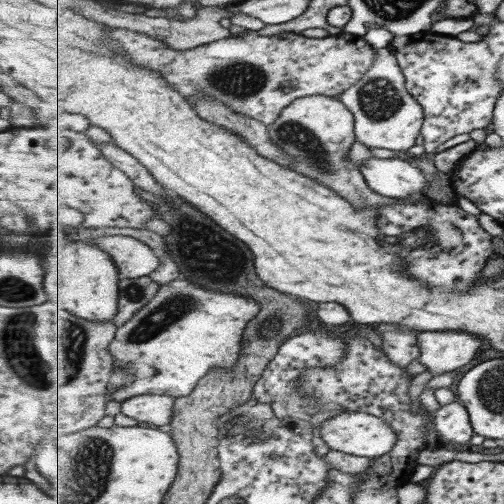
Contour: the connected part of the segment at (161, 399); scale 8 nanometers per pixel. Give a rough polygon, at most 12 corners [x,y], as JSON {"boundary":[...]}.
{"boundary":[[141,395],[122,413],[151,426],[174,422],[176,400]]}

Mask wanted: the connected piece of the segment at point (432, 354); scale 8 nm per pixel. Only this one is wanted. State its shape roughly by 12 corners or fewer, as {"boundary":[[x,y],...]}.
{"boundary":[[469,332],[419,333],[432,376],[467,366],[483,342]]}

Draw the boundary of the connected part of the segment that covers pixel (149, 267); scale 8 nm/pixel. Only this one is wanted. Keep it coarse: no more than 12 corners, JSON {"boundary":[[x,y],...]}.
{"boundary":[[127,235],[89,240],[109,252],[121,279],[154,274],[158,253]]}

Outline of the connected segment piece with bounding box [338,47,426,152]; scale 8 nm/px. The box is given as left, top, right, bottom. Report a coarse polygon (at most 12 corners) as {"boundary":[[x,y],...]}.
{"boundary":[[398,57],[338,98],[355,115],[356,140],[403,152],[422,134],[424,108]]}

